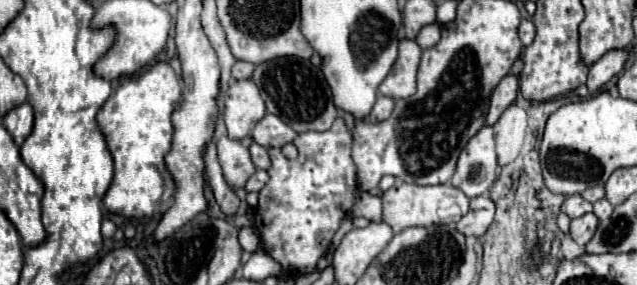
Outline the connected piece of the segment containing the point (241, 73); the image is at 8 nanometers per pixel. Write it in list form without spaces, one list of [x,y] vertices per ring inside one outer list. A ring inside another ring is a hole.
[[[237,61],[231,69],[231,77],[233,79],[249,79],[255,71],[255,65],[253,63],[247,63],[247,61]]]

